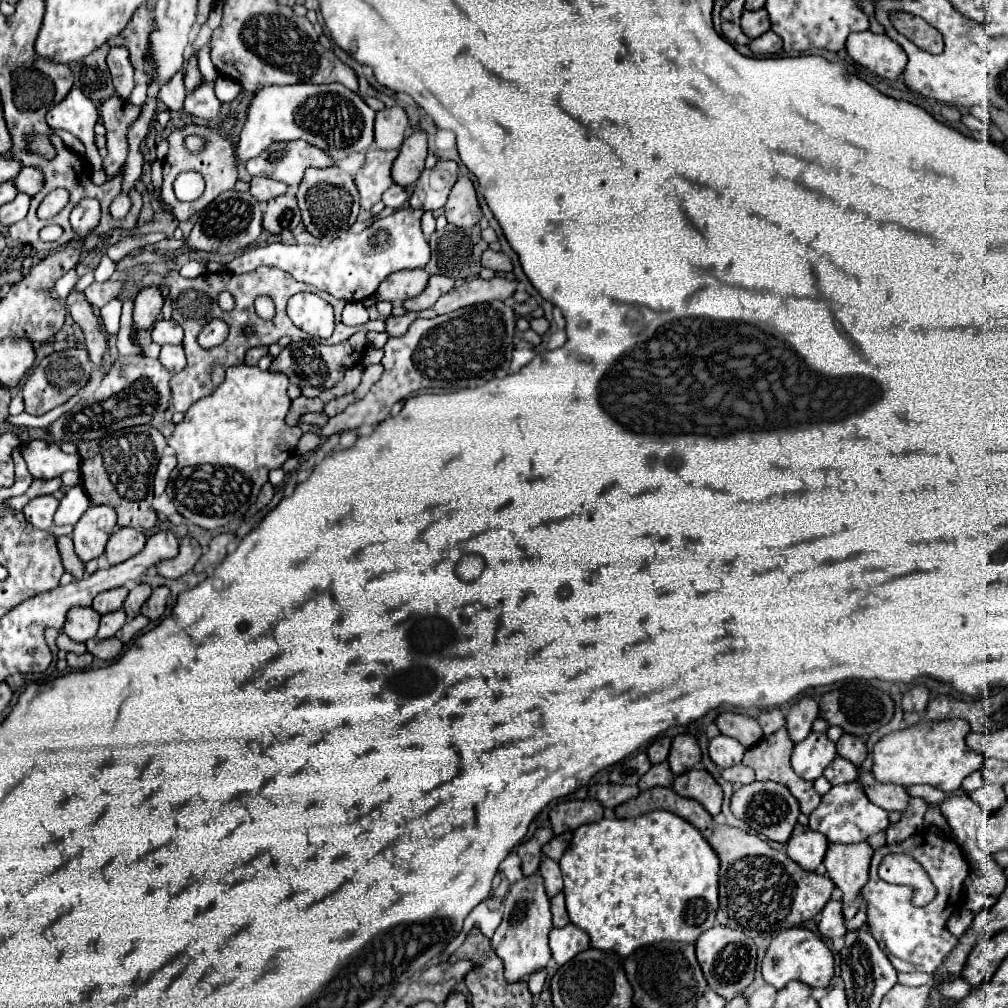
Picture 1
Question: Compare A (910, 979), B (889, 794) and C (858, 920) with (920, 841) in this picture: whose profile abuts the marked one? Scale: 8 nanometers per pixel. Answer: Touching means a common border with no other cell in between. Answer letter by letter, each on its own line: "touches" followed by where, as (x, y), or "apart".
A: touches (914, 971)
B: apart
C: touches (866, 909)

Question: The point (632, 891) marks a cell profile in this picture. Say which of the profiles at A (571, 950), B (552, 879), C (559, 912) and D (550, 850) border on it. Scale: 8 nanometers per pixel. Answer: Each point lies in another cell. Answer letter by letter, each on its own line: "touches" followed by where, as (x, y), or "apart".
A: touches (584, 931)
B: touches (561, 876)
C: touches (565, 907)
D: touches (565, 850)

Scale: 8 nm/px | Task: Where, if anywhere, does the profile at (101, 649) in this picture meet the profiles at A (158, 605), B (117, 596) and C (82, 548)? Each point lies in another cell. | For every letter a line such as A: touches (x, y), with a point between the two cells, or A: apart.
A: apart
B: apart
C: apart

